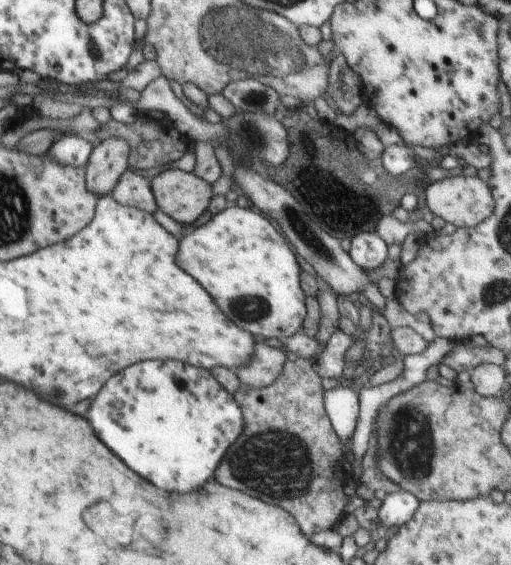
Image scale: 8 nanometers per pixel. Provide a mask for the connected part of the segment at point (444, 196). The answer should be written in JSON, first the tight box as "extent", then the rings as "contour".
{"extent":[425,175,494,228],"contour":[[[455,175],[437,180],[425,188],[425,205],[433,216],[439,216],[456,228],[473,227],[493,214],[494,197],[486,182],[475,176]]]}

